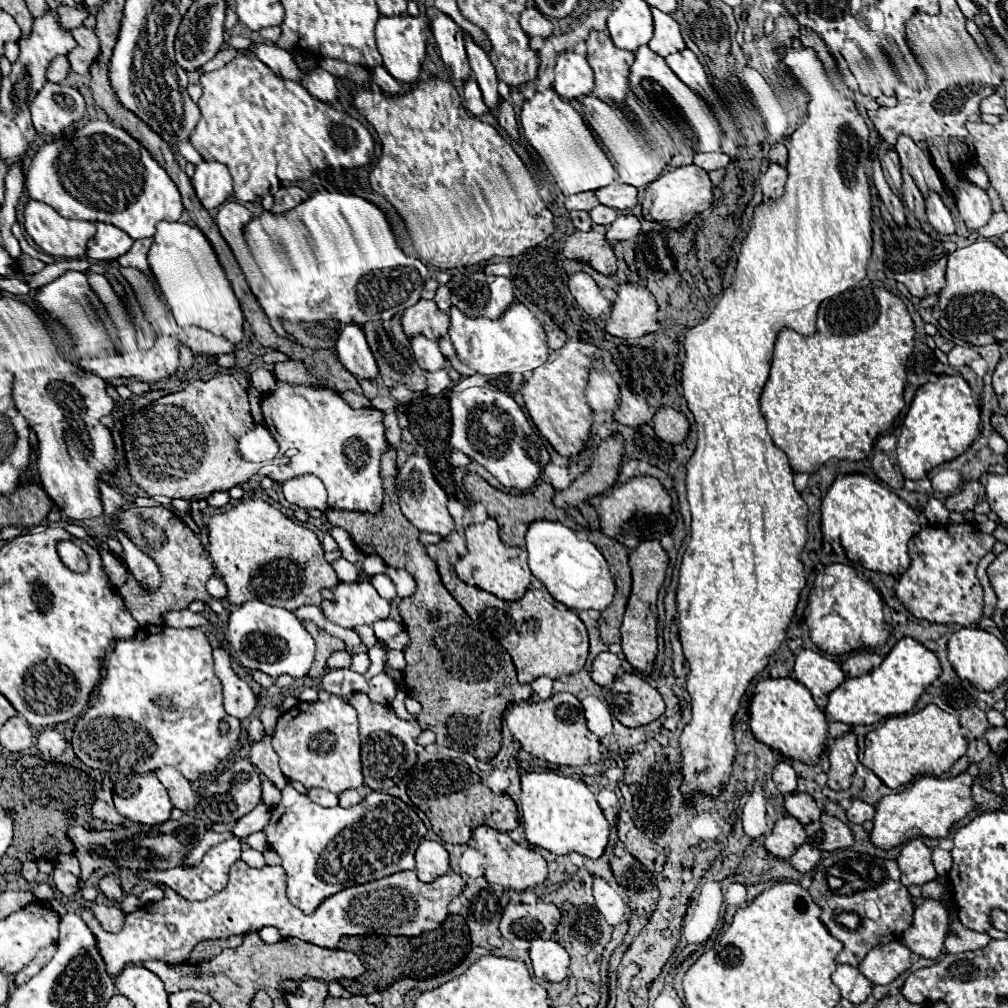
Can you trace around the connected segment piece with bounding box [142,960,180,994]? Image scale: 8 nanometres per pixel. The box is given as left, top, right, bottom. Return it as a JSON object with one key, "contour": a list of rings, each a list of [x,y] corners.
{"contour":[[[146,960],[142,962],[142,966],[154,972],[164,982],[168,994],[180,990],[180,964],[170,964],[164,960]]]}

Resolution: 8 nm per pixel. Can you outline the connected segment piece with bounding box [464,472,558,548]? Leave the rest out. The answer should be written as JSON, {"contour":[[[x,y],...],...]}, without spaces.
{"contour":[[[466,472],[464,476],[464,486],[468,488],[468,492],[472,494],[472,498],[476,502],[480,502],[488,516],[494,518],[500,526],[500,538],[504,544],[508,546],[518,546],[522,548],[524,546],[524,534],[528,530],[528,524],[534,522],[534,520],[558,520],[556,516],[556,508],[552,504],[552,498],[554,498],[554,488],[550,484],[540,484],[536,486],[534,492],[528,492],[528,494],[522,494],[522,496],[514,496],[514,494],[508,494],[508,492],[502,492],[502,490],[496,490],[492,488],[484,478],[480,478],[478,474],[472,474],[472,472]]]}

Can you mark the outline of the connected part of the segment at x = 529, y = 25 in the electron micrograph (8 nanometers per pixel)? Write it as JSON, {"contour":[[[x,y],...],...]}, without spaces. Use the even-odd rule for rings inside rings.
{"contour":[[[528,6],[520,16],[520,26],[528,36],[542,36],[548,38],[554,32],[554,24],[548,16],[538,12],[534,6]]]}

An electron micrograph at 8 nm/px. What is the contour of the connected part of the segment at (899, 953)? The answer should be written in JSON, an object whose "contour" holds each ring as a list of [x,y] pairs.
{"contour":[[[894,940],[872,948],[858,970],[872,984],[890,984],[894,978],[910,968],[910,954],[912,952],[902,942]]]}

